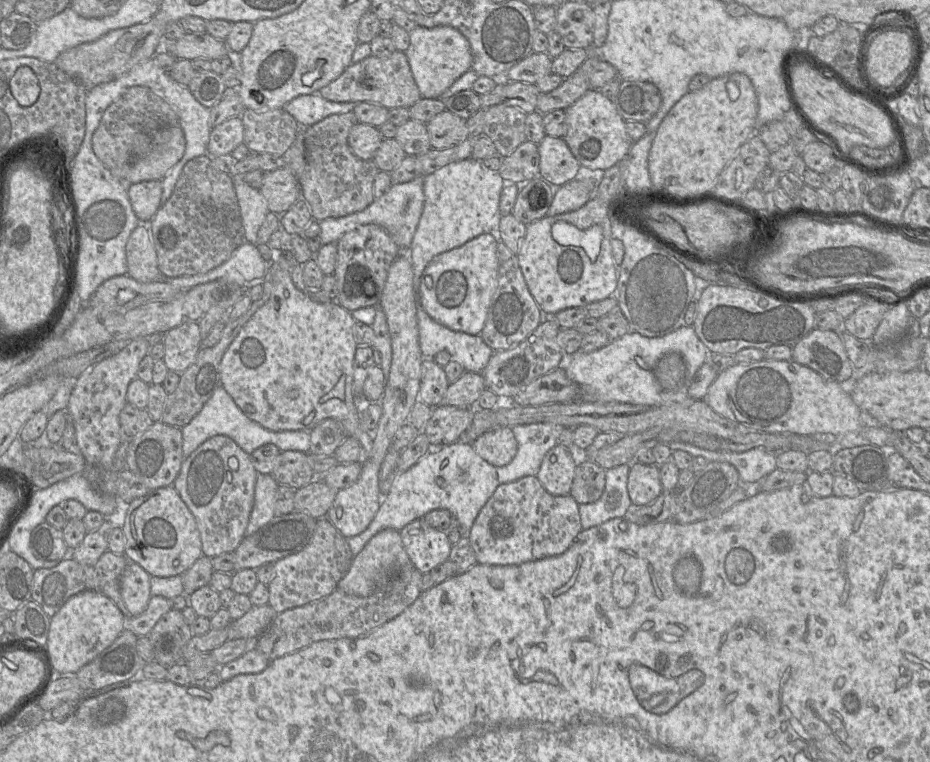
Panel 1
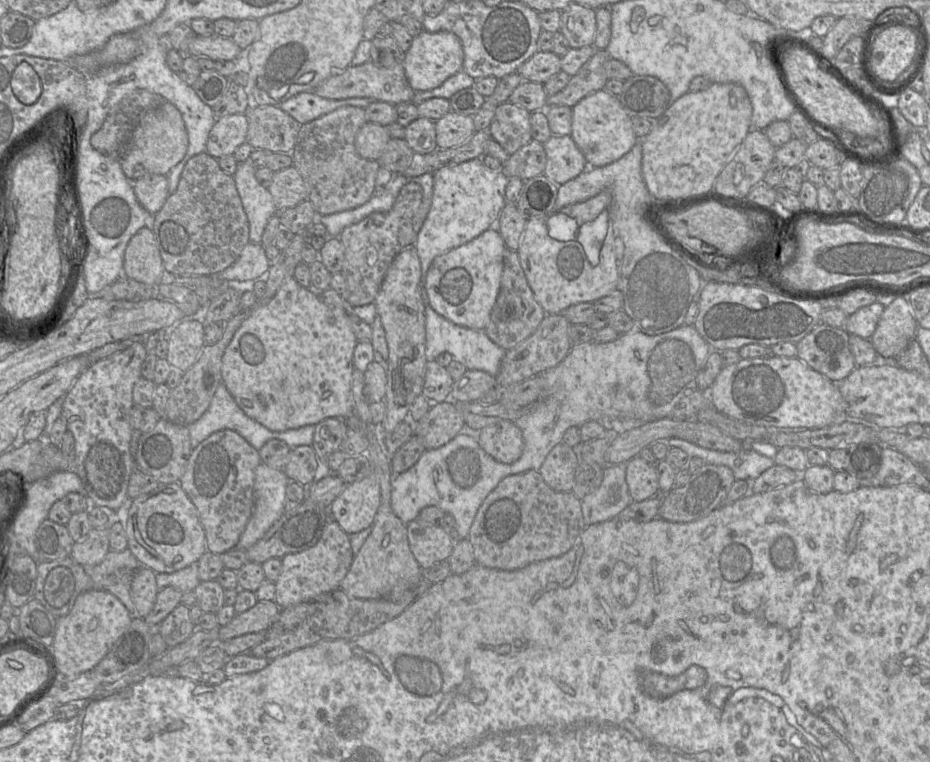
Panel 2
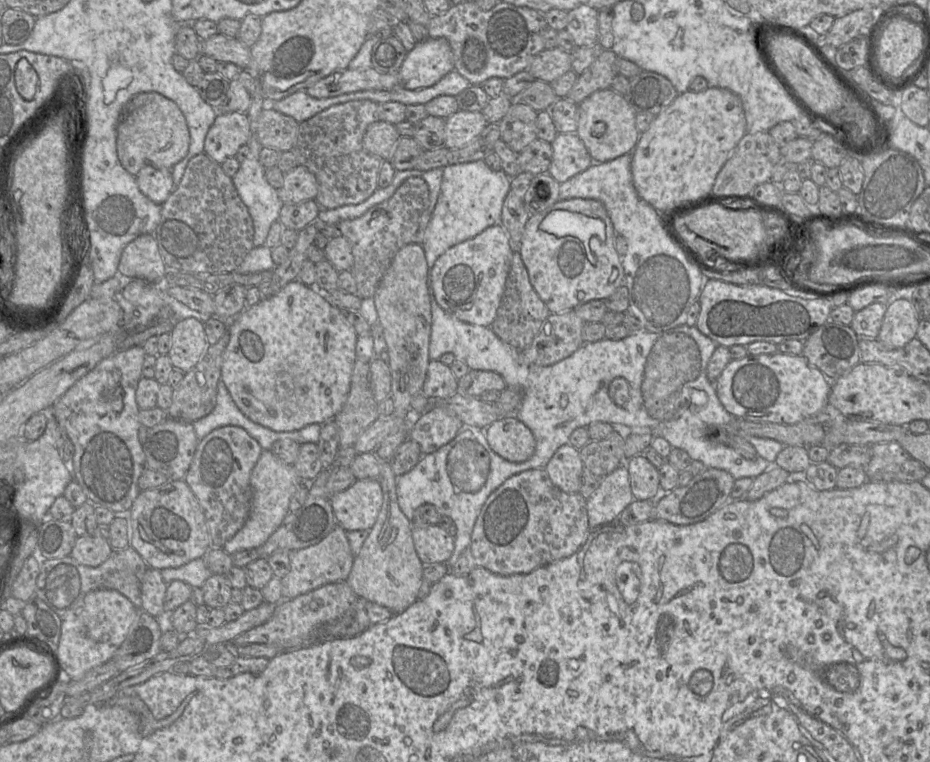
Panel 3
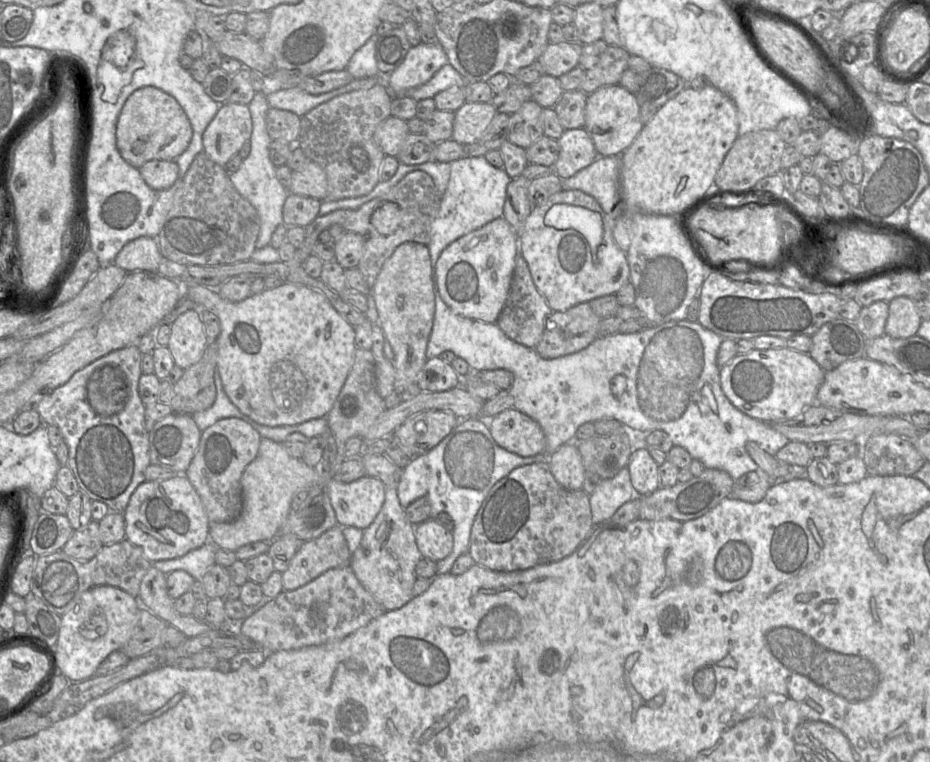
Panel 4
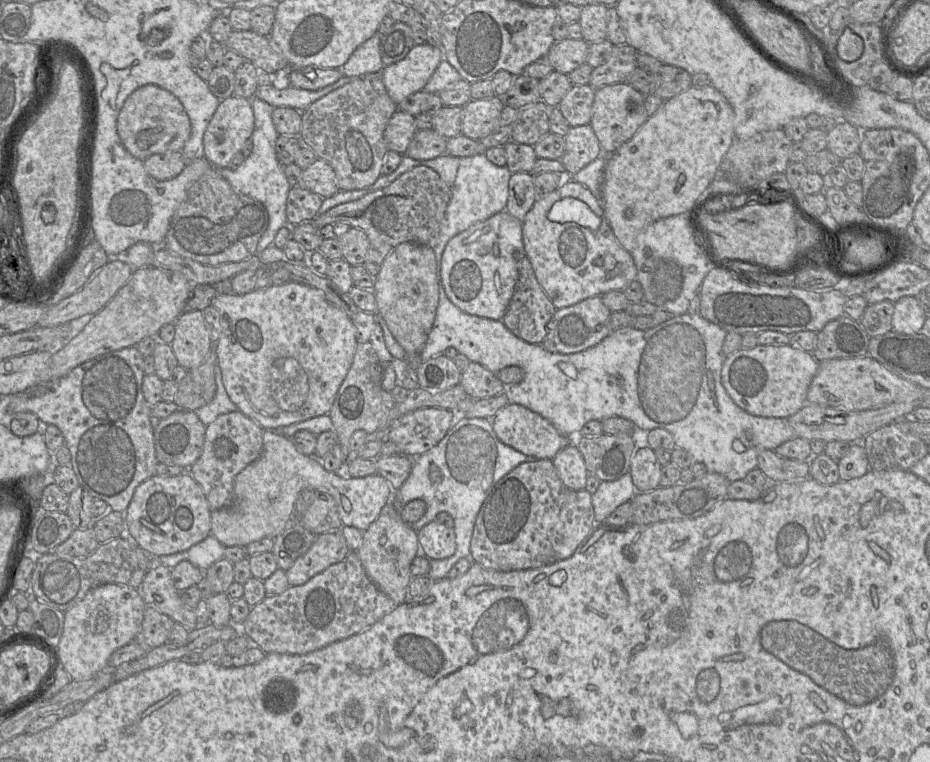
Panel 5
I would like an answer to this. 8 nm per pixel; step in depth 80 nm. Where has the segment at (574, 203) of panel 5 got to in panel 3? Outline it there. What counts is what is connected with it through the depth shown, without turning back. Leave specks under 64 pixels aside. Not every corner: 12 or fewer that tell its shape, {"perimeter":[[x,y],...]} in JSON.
{"perimeter":[[562,209],[550,212],[541,229],[577,237],[592,264],[591,238],[606,239],[601,218]]}

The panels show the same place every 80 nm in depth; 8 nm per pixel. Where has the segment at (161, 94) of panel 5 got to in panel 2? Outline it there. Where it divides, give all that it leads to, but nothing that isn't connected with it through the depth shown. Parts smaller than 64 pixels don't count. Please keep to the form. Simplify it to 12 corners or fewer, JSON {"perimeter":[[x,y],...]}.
{"perimeter":[[169,101],[142,115],[120,156],[130,181],[168,175],[188,150]]}

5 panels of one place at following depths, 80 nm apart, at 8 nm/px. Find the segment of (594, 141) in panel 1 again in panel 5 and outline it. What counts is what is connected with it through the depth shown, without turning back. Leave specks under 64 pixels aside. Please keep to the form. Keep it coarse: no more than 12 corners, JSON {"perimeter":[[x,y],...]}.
{"perimeter":[[628,83],[595,91],[589,125],[614,153],[648,119]]}

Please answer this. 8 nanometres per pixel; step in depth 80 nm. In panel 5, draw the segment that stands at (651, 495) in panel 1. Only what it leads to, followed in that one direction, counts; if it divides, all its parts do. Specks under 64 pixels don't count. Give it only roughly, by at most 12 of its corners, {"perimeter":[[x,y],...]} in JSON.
{"perimeter":[[651,447],[634,452],[630,473],[637,493],[660,486]]}

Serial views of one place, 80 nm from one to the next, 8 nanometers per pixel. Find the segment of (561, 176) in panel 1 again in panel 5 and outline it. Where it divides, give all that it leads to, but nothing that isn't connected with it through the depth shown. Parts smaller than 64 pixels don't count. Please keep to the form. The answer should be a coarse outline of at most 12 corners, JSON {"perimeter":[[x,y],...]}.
{"perimeter":[[589,124],[570,127],[560,160],[575,175],[603,153]]}

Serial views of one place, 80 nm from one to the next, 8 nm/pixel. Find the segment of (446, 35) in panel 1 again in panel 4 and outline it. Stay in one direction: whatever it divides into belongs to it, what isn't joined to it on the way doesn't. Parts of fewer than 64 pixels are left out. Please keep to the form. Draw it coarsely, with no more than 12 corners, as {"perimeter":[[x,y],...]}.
{"perimeter":[[439,42],[412,46],[386,76],[394,95],[428,82],[447,63]]}

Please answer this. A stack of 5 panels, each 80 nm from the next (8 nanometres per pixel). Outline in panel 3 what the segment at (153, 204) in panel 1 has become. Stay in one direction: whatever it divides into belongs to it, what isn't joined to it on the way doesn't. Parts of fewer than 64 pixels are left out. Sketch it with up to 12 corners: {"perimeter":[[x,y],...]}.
{"perimeter":[[146,165],[136,180],[160,206],[174,190],[171,169]]}

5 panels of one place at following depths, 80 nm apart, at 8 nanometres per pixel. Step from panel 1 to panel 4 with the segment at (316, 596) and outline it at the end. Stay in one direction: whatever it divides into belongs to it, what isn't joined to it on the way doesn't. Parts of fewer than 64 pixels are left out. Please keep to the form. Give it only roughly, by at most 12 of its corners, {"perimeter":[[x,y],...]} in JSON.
{"perimeter":[[342,527],[302,544],[283,589],[295,590],[329,569],[350,565]]}

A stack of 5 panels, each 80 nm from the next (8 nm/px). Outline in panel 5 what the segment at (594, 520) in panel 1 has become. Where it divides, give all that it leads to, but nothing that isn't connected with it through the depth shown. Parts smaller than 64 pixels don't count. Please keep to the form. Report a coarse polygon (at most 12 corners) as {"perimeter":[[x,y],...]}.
{"perimeter":[[629,471],[602,481],[592,494],[595,524],[631,501],[636,487]]}

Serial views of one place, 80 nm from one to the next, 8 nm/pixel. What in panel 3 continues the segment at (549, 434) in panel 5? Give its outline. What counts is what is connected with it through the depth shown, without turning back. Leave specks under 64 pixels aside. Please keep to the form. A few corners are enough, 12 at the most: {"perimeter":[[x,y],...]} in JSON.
{"perimeter":[[515,414],[485,428],[491,449],[510,462],[535,452],[532,431]]}

